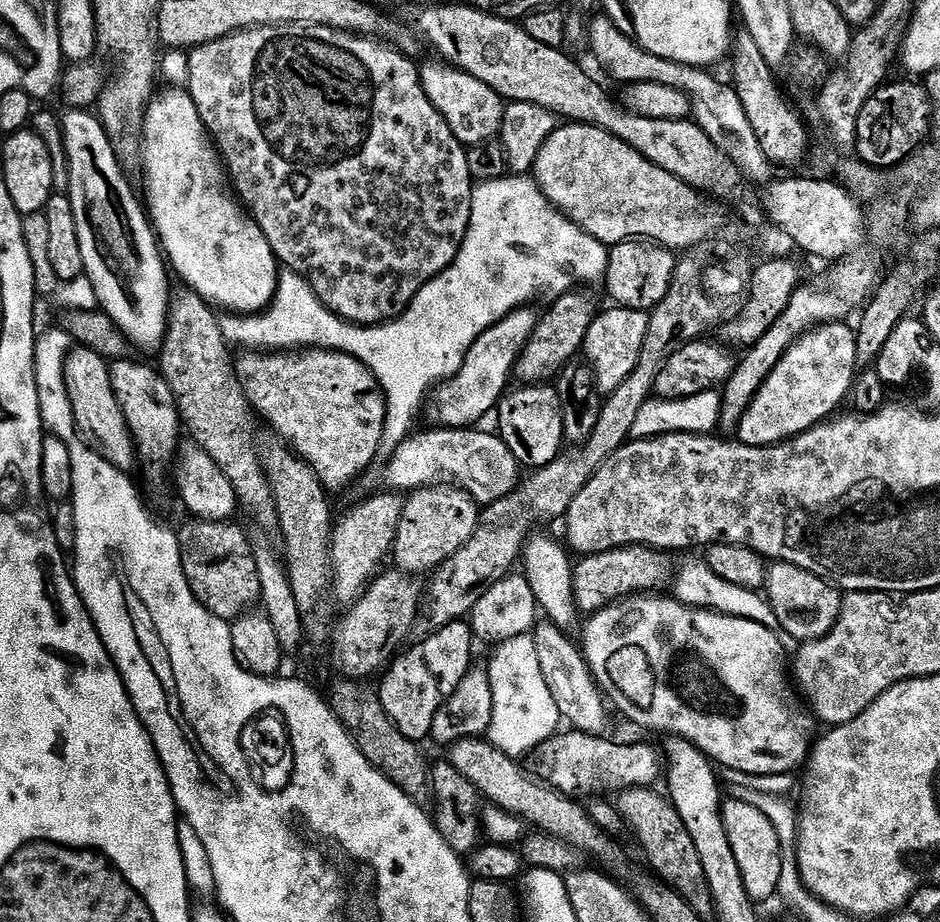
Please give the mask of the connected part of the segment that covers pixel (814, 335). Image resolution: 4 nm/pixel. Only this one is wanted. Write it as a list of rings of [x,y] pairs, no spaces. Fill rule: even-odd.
[[[844,322],[826,324],[791,344],[782,362],[774,366],[774,374],[766,378],[762,390],[758,390],[754,402],[750,402],[740,423],[739,443],[755,448],[782,444],[825,423],[847,396],[849,399],[858,376],[858,353],[857,333],[848,327]]]

